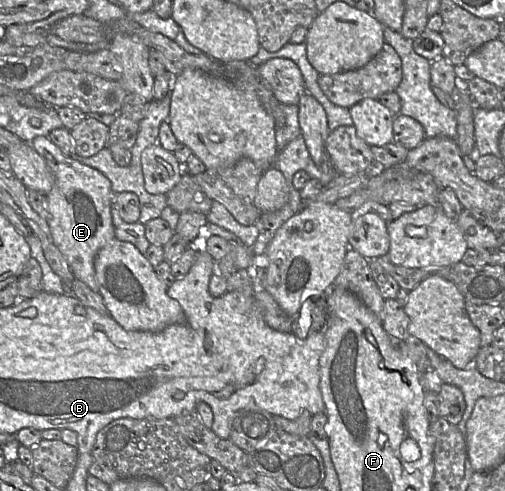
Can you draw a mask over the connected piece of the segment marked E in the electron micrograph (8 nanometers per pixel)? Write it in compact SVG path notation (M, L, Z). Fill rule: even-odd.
M38 136L30 145L45 160L54 177L53 187L45 195L49 212L47 223L53 242L67 260L75 278L98 292L94 260L98 252L115 238L111 214L115 194L111 182L75 157L65 156L48 137Z

